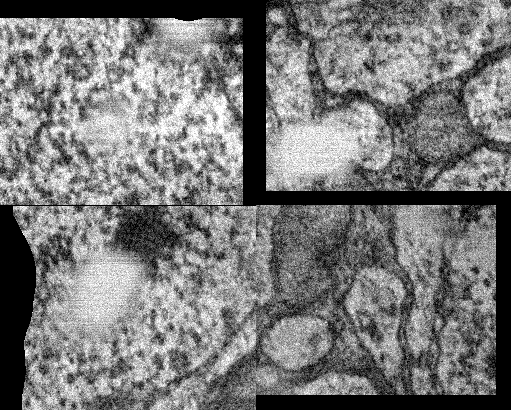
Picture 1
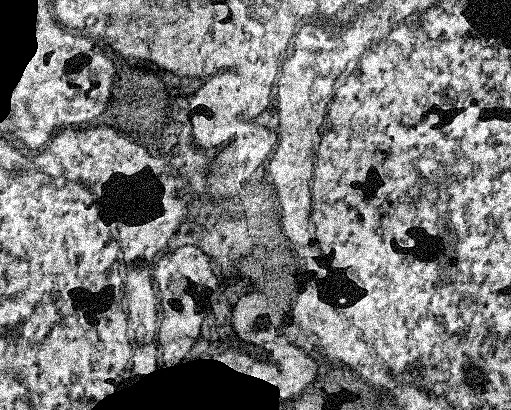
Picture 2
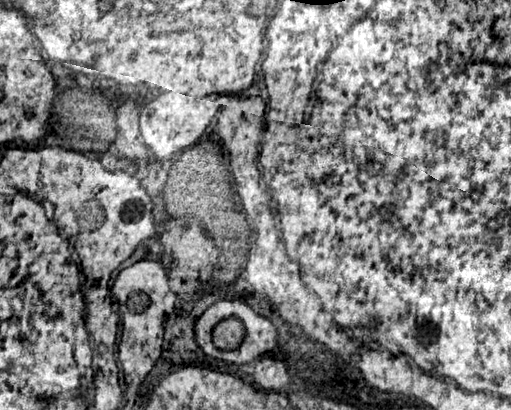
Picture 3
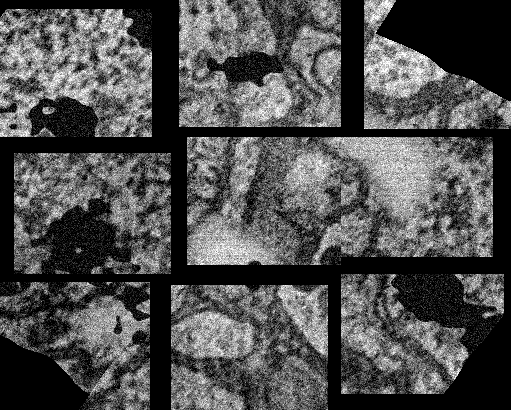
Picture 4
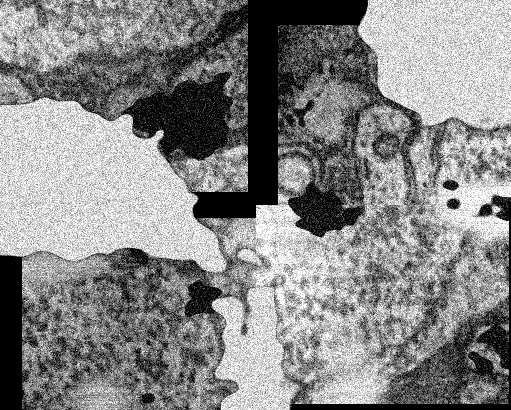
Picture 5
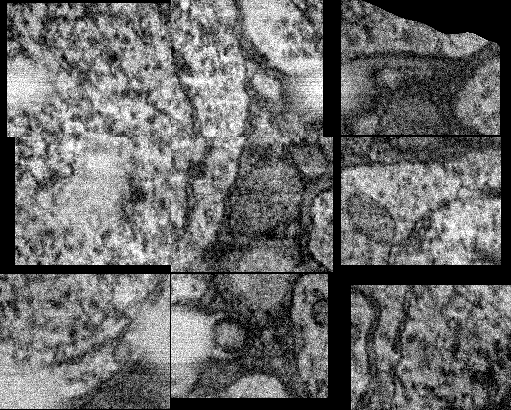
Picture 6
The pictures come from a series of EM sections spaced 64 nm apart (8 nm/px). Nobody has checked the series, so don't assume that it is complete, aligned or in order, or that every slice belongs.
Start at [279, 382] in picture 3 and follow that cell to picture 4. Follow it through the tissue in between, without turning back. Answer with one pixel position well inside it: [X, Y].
[323, 8]

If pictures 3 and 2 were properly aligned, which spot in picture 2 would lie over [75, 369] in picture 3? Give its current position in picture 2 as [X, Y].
[114, 348]

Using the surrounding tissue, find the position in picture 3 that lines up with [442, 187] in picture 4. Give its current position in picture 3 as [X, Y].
[50, 340]

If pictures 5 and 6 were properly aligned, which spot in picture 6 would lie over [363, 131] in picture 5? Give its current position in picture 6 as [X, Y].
[304, 297]

